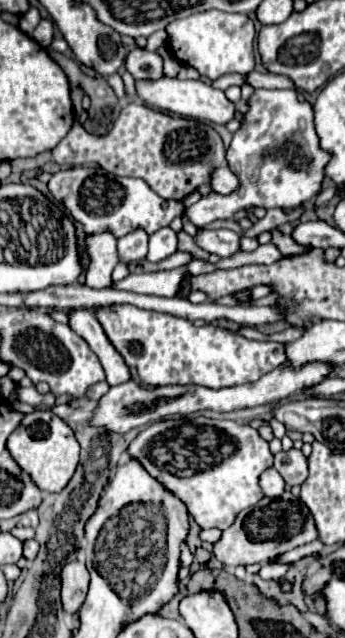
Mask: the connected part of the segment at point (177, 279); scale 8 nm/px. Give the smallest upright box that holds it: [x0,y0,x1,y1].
[115,268,185,296]

